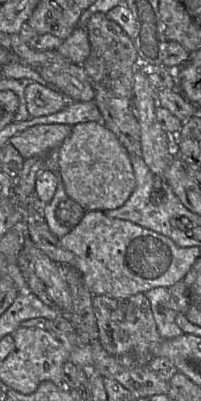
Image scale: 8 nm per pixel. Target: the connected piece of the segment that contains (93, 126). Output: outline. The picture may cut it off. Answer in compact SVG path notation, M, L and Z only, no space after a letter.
M100 121L72 126L70 135L58 148L58 175L69 198L85 211L107 211L125 204L135 189L136 179L130 157L116 135Z

